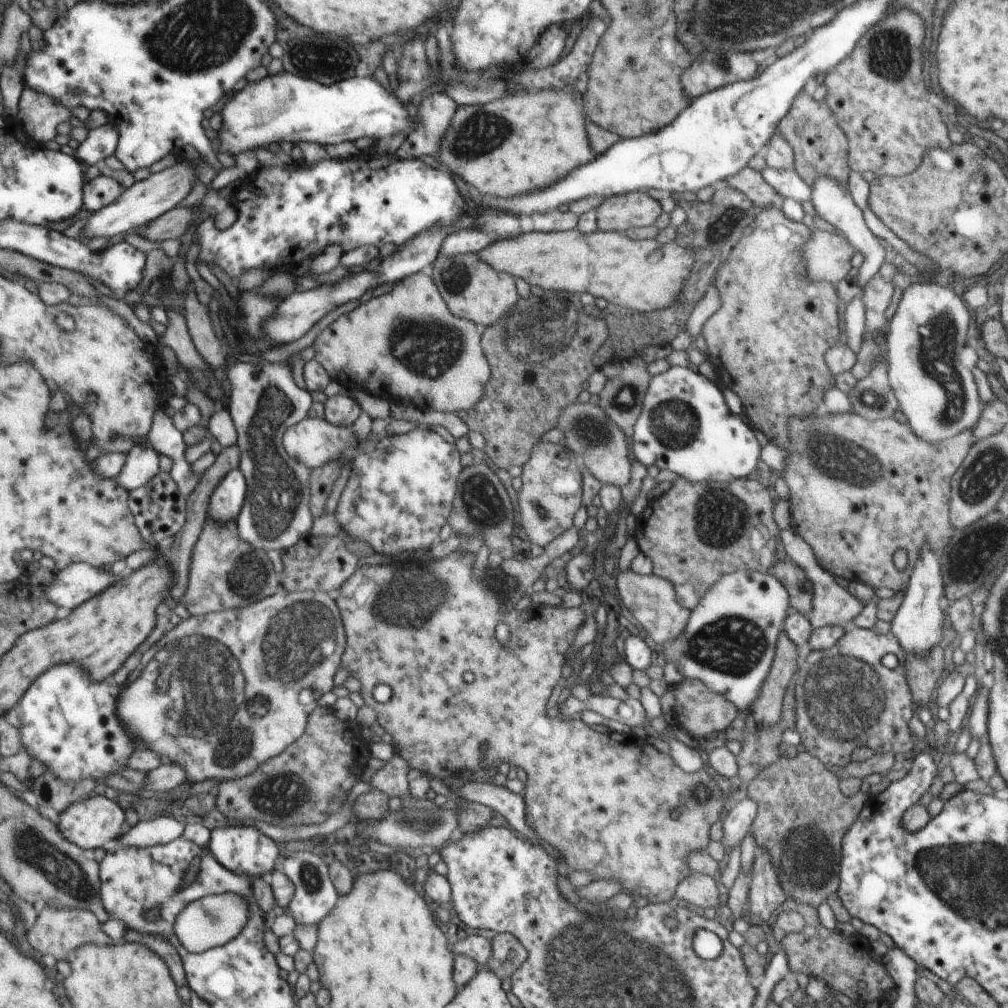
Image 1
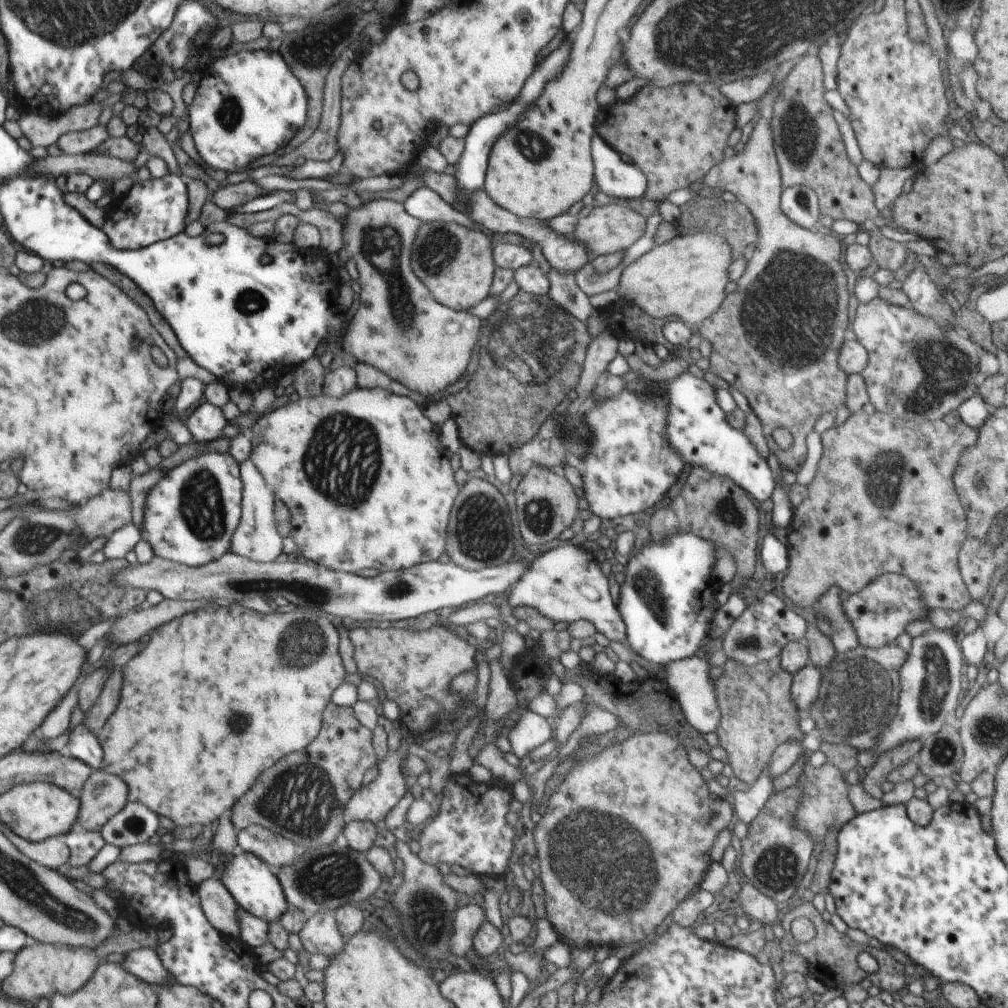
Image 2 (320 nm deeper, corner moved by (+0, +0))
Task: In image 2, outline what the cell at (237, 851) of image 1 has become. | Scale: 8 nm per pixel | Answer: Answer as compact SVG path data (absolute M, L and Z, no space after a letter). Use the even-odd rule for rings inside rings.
M240 849L232 855L230 862L224 868L224 872L220 874L219 880L234 900L238 902L238 905L244 908L244 911L256 916L256 918L266 920L266 923L280 920L282 914L290 907L284 897L282 884L276 878L276 873L265 861L262 861L252 852L245 852Z

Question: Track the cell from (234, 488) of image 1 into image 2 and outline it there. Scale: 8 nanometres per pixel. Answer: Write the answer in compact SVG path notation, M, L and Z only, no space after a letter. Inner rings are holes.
M210 402L197 406L188 416L185 425L192 433L192 444L196 444L196 456L178 464L160 478L158 484L150 490L144 504L141 539L152 546L155 556L187 566L200 567L220 559L230 551L232 536L241 518L243 485L239 463L229 452L216 452L216 448L212 448L212 444L216 444L216 440L222 437L226 422L222 410Z

